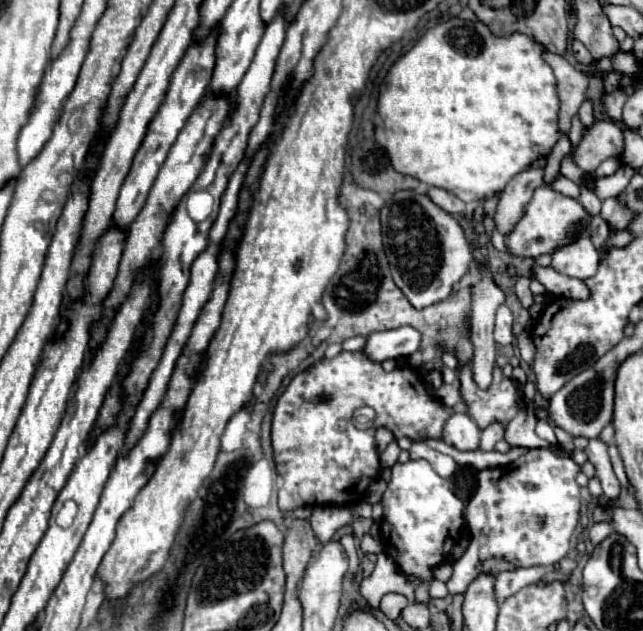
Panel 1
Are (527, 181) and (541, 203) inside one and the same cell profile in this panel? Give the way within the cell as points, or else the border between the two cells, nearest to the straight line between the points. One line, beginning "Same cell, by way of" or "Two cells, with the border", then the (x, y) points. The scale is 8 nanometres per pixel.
Two cells, with the border (506, 238), (524, 217), (525, 209), (531, 202), (534, 192), (539, 187), (544, 186)

